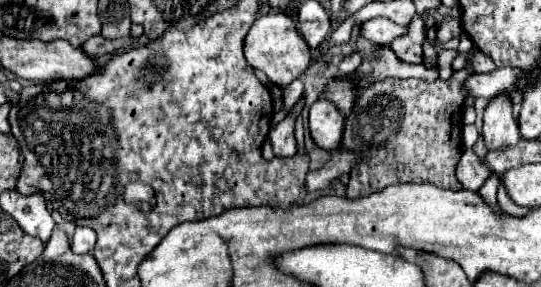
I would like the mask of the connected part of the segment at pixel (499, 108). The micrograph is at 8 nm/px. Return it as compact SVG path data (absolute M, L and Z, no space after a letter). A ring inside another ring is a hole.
M500 92L490 98L484 108L484 130L482 136L486 140L488 150L502 148L506 144L514 146L520 140L520 128L516 118L512 116L512 98L510 92Z

